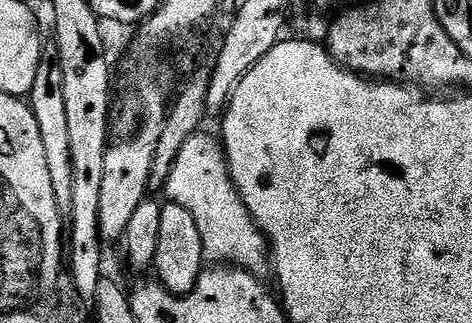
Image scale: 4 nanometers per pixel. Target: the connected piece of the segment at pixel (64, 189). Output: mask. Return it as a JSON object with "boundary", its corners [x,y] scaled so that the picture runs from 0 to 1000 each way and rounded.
{"boundary":[[[117,139],[91,146],[81,223],[72,235],[72,272],[64,294],[64,325],[81,372],[81,399],[89,406],[89,449],[97,455],[97,511],[106,520],[106,570],[114,570],[114,607],[129,666],[153,656],[157,619],[157,533],[148,471],[148,406],[140,384],[140,285],[131,285],[131,198],[119,173]]]}

